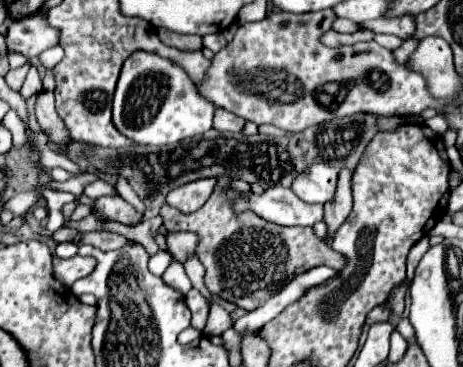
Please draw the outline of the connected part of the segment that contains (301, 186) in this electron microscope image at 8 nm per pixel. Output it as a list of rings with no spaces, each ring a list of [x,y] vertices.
[[[310,164],[292,182],[292,192],[304,202],[326,204],[334,196],[338,170],[328,164]]]

